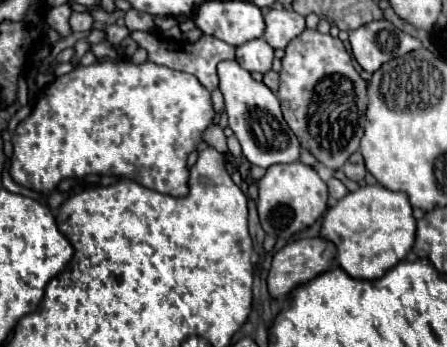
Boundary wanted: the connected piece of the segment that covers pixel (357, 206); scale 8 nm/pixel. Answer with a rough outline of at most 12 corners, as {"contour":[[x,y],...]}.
{"contour":[[361,186],[321,236],[349,276],[375,280],[415,242],[405,192]]}

